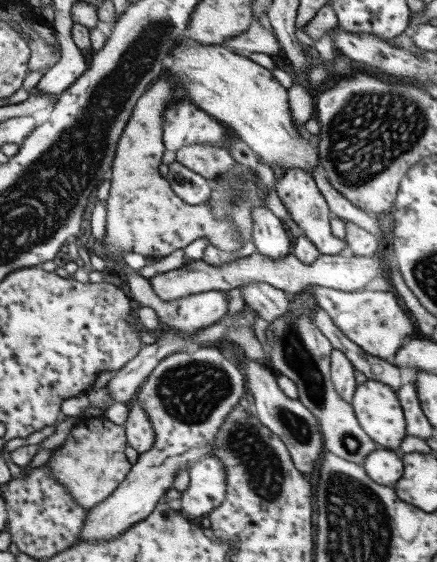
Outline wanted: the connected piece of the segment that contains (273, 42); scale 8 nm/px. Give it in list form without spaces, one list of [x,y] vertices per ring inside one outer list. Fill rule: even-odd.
[[[254,18],[254,23],[241,36],[229,38],[225,43],[240,51],[249,51],[250,53],[264,53],[266,55],[278,56],[282,54],[283,47],[279,38],[273,32],[266,28],[260,18]]]

